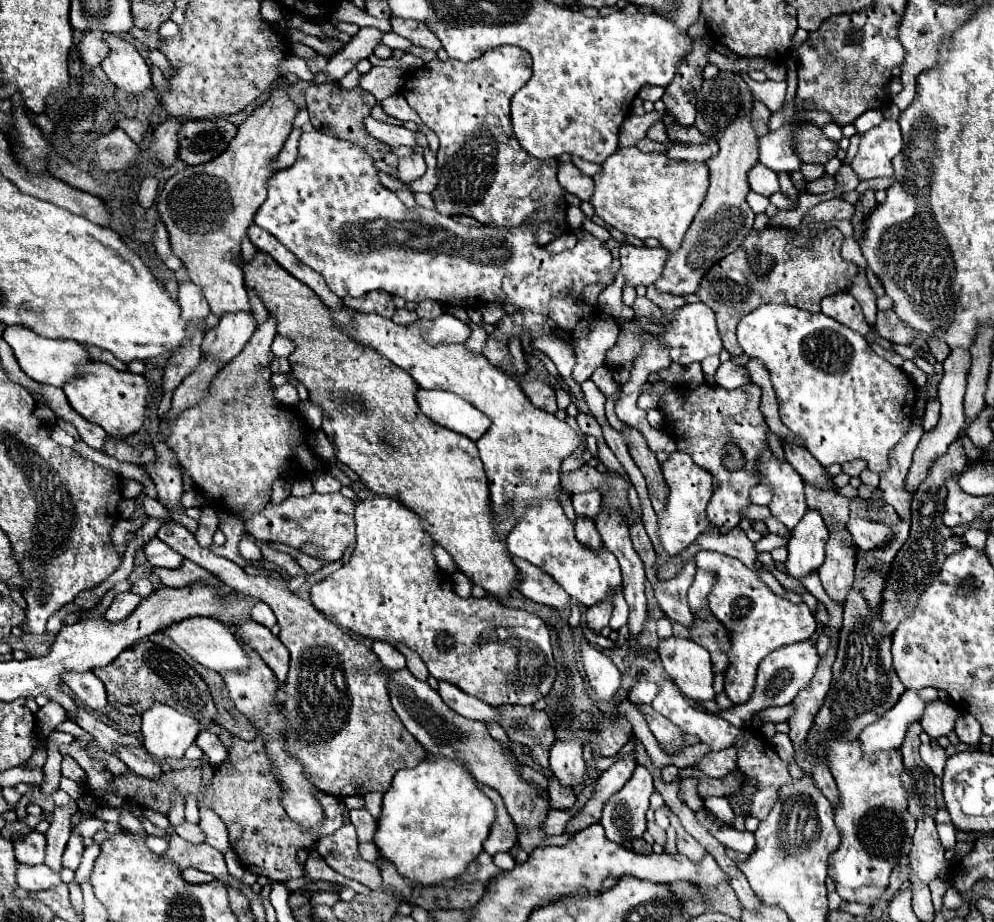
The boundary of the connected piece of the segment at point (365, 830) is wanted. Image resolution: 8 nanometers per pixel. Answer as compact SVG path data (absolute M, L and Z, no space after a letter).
M352 809L350 821L356 827L358 841L372 841L374 833L376 833L376 819L366 809Z

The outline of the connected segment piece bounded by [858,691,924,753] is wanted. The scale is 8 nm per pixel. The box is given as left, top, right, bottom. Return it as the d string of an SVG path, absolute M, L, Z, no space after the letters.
M906 691L900 701L884 713L878 721L872 725L866 725L860 735L860 747L864 753L876 753L884 749L900 747L904 741L906 727L912 721L920 721L924 711L924 701L918 697L916 691Z

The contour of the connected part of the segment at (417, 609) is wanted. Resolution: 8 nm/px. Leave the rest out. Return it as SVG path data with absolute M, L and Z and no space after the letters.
M390 497L364 499L356 505L356 549L348 563L312 587L312 603L348 631L372 641L408 645L422 657L430 675L438 681L454 683L464 693L492 707L504 703L534 705L546 697L554 683L554 665L550 665L550 635L544 621L528 611L506 607L492 597L458 597L448 575L436 567L432 555L434 545L430 533L422 529L422 521L400 505L400 501Z

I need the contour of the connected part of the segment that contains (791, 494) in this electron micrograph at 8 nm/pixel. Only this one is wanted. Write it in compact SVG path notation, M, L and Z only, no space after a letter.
M772 453L762 455L758 471L762 475L760 483L768 483L774 489L774 497L768 505L772 515L792 531L808 509L804 499L802 477L786 461L776 461Z

